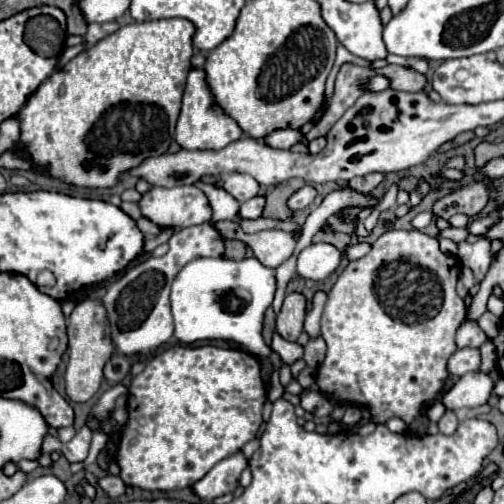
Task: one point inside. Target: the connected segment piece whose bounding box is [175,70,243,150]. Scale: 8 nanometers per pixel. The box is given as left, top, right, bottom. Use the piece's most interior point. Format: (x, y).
(201, 126)

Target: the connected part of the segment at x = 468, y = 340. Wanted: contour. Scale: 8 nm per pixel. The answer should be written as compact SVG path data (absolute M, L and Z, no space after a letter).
M465 320L461 324L461 328L457 330L457 346L459 348L467 348L467 346L479 348L483 342L487 342L487 336L483 334L483 330L473 320Z

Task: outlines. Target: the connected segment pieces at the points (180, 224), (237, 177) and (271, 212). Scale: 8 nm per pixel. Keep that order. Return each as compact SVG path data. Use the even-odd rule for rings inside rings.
M197 186L149 188L137 204L159 228L181 230L211 220L209 200Z
M229 174L229 176L225 176L223 188L233 198L237 198L239 202L245 202L245 200L259 194L259 182L255 182L255 178L251 178L249 174Z
M293 178L293 180L287 180L279 186L275 186L269 194L267 194L267 204L265 204L265 210L263 210L263 216L265 218L277 218L277 220L287 220L291 218L291 210L287 208L287 200L293 192L297 192L305 182L301 178Z

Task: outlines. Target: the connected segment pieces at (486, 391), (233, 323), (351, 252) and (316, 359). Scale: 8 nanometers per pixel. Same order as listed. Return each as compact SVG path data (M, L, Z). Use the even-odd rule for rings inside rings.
M497 370L469 372L469 374L461 376L459 382L455 382L453 388L443 394L443 404L449 410L457 410L457 408L465 408L465 406L469 406L469 408L483 406L483 404L487 404L489 396L493 394L493 386L499 378L501 378L501 374Z
M197 258L189 262L175 278L173 290L171 290L171 308L173 308L173 320L175 320L175 338L183 344L191 344L197 340L231 340L241 344L245 350L257 354L257 356L269 357L271 350L263 342L261 326L263 326L263 314L271 306L275 294L275 270L265 268L257 258L245 258L245 260L227 260L227 258ZM233 294L241 300L239 308L227 306L227 296Z
M357 243L347 246L342 254L348 260L353 261L365 256L371 249L371 245L368 243Z
M321 336L310 339L304 347L303 359L306 364L309 367L317 368L325 358L326 348L326 343Z

